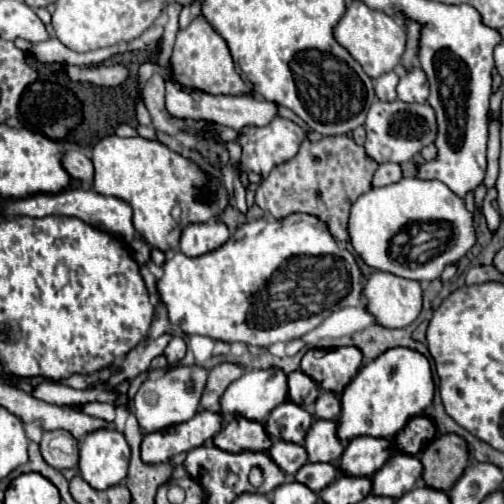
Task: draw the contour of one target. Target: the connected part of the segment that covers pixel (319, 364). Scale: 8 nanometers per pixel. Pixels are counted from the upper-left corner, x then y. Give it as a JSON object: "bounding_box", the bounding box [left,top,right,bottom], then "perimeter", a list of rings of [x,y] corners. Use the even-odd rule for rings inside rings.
{"bounding_box":[300,346,362,392],"perimeter":[[[342,346],[342,348],[312,348],[304,354],[302,362],[300,362],[300,370],[304,374],[308,374],[310,378],[314,378],[322,390],[338,390],[342,392],[350,380],[358,374],[362,366],[362,352],[356,346]]]}

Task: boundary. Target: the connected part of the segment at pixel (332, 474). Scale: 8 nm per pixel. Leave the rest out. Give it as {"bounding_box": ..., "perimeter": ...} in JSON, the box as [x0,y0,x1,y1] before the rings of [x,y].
{"bounding_box":[296,462,338,492],"perimeter":[[[308,462],[296,474],[296,480],[310,486],[310,490],[314,492],[320,492],[328,484],[332,484],[336,478],[338,478],[338,466],[330,462]]]}

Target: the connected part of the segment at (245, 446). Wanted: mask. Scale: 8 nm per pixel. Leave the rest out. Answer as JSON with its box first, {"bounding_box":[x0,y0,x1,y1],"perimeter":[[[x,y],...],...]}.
{"bounding_box":[214,416,272,452],"perimeter":[[[234,416],[226,428],[222,428],[214,436],[214,444],[228,452],[242,452],[242,450],[268,450],[272,446],[272,438],[268,436],[266,428],[258,420],[248,420],[244,416]]]}

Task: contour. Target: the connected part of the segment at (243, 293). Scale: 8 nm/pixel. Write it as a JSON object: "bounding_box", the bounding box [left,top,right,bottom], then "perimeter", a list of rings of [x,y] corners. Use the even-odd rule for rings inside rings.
{"bounding_box":[158,214,366,346],"perimeter":[[[290,214],[282,220],[266,220],[266,218],[258,218],[258,220],[252,220],[252,222],[246,222],[242,228],[238,228],[230,240],[220,246],[218,250],[214,252],[208,252],[204,256],[196,256],[196,258],[190,258],[190,256],[184,256],[182,252],[174,254],[170,260],[166,260],[164,264],[164,276],[160,278],[158,282],[158,294],[162,298],[162,302],[166,304],[168,308],[168,318],[172,324],[180,326],[186,334],[202,334],[202,336],[210,336],[210,338],[216,338],[216,340],[224,340],[224,342],[244,342],[244,344],[250,344],[250,346],[270,346],[274,342],[288,342],[288,340],[294,340],[294,338],[300,338],[302,334],[314,330],[328,314],[326,310],[330,310],[330,314],[334,310],[340,310],[344,306],[360,306],[364,300],[362,300],[362,286],[364,286],[366,278],[358,266],[358,260],[356,256],[346,250],[346,248],[340,248],[338,246],[338,240],[330,234],[330,230],[326,228],[326,224],[316,218],[314,214]]]}

